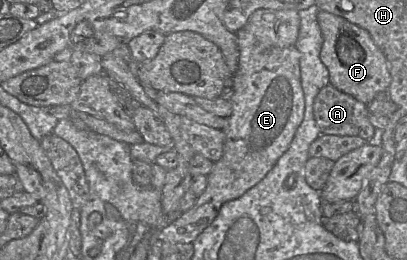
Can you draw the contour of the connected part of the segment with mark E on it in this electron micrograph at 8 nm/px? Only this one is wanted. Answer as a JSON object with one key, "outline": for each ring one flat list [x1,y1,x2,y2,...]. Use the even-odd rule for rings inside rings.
{"outline":[[245,28,238,30,236,35,240,51,239,65,231,79,231,87,225,93,231,101,233,111,227,118,226,127,222,129,225,134,222,157,214,162,211,172,207,175,207,186,197,197,195,204,158,230,156,239,159,241,193,243,197,236,213,222,224,203,241,197,266,176,289,148,303,120,304,94,300,82,300,54,296,47,260,46,255,37]]}

